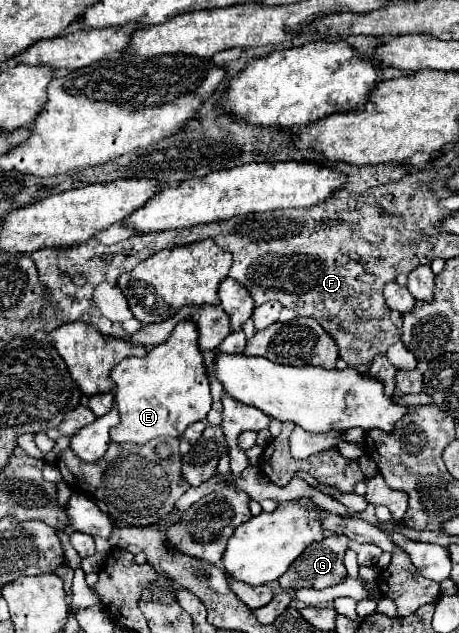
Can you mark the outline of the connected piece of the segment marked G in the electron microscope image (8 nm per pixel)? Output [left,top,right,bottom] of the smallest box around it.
[278,532,348,590]

